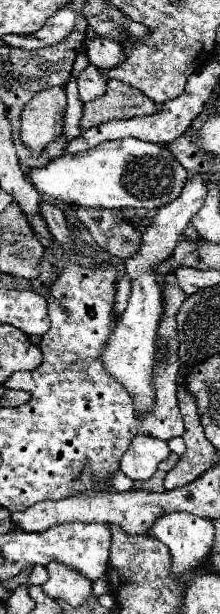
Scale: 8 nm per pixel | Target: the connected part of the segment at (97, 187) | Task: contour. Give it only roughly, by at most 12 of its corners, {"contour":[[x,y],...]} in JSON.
{"contour":[[104,141],[32,171],[56,203],[158,209],[186,169],[164,145]]}

